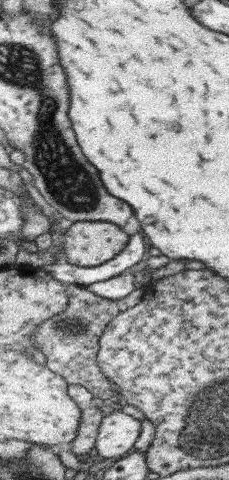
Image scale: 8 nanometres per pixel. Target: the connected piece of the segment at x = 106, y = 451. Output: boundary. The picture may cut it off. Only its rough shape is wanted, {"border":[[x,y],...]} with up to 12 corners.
{"border":[[120,410],[102,422],[96,452],[116,459],[138,444],[142,421]]}

